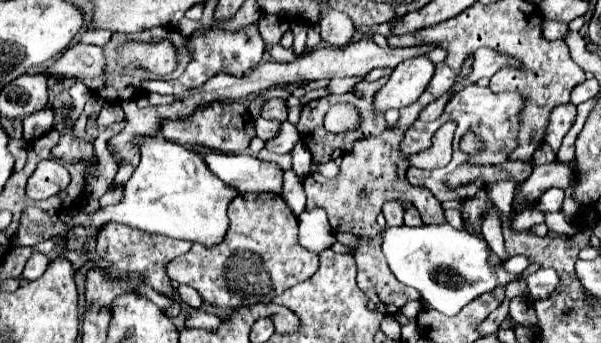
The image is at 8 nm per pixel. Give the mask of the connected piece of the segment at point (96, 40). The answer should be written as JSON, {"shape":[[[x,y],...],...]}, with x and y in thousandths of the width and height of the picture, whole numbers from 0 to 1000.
{"shape":[[[143,87],[143,93],[133,105],[133,117],[136,117],[136,122],[160,128],[160,134],[173,134],[173,128],[183,117],[183,105],[186,105],[186,93],[180,93],[180,87]]]}

